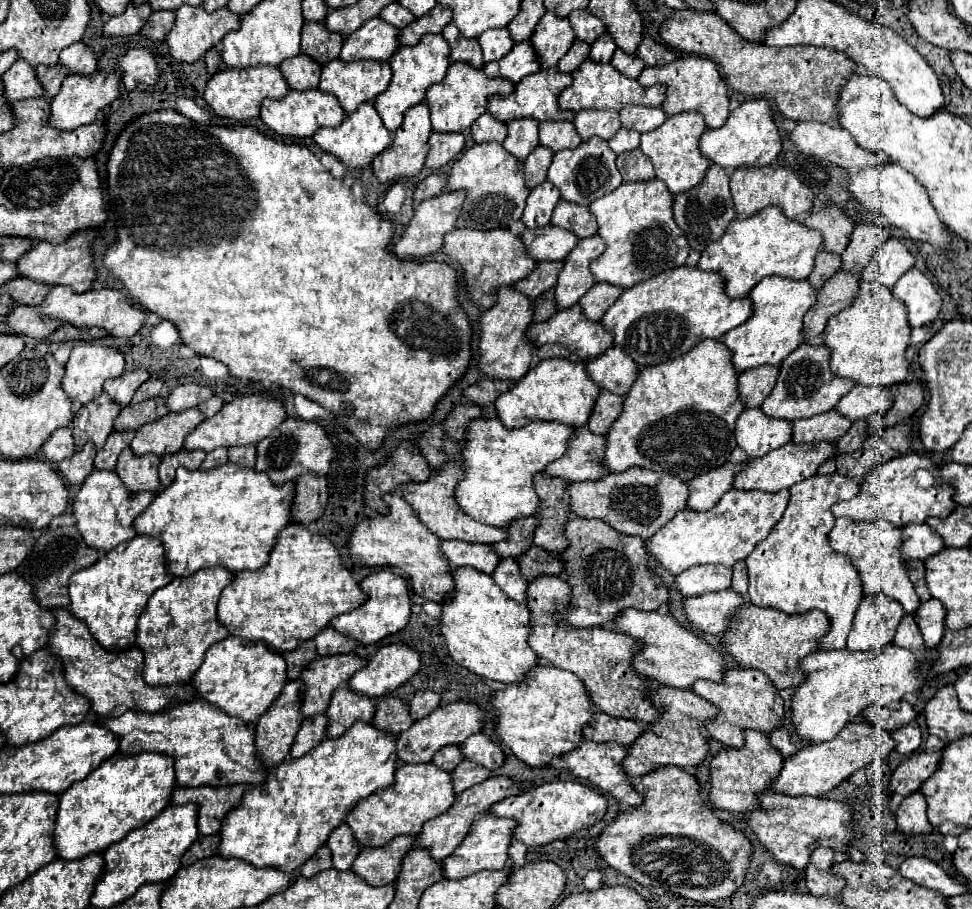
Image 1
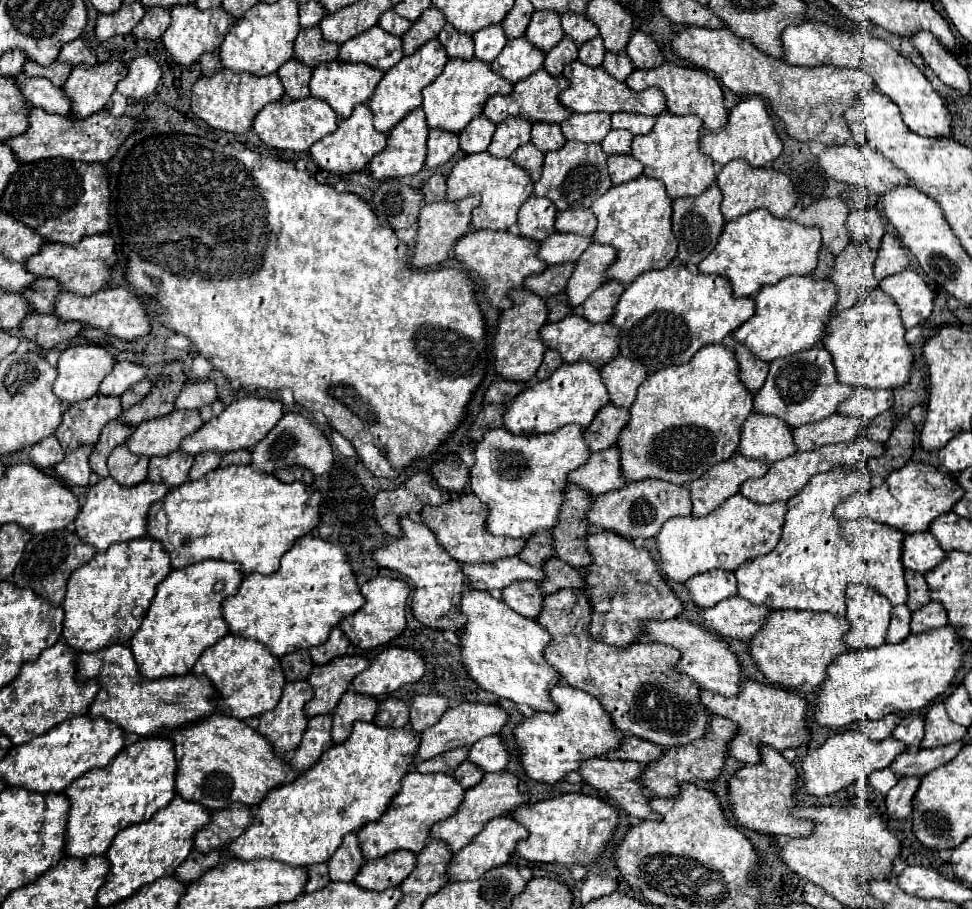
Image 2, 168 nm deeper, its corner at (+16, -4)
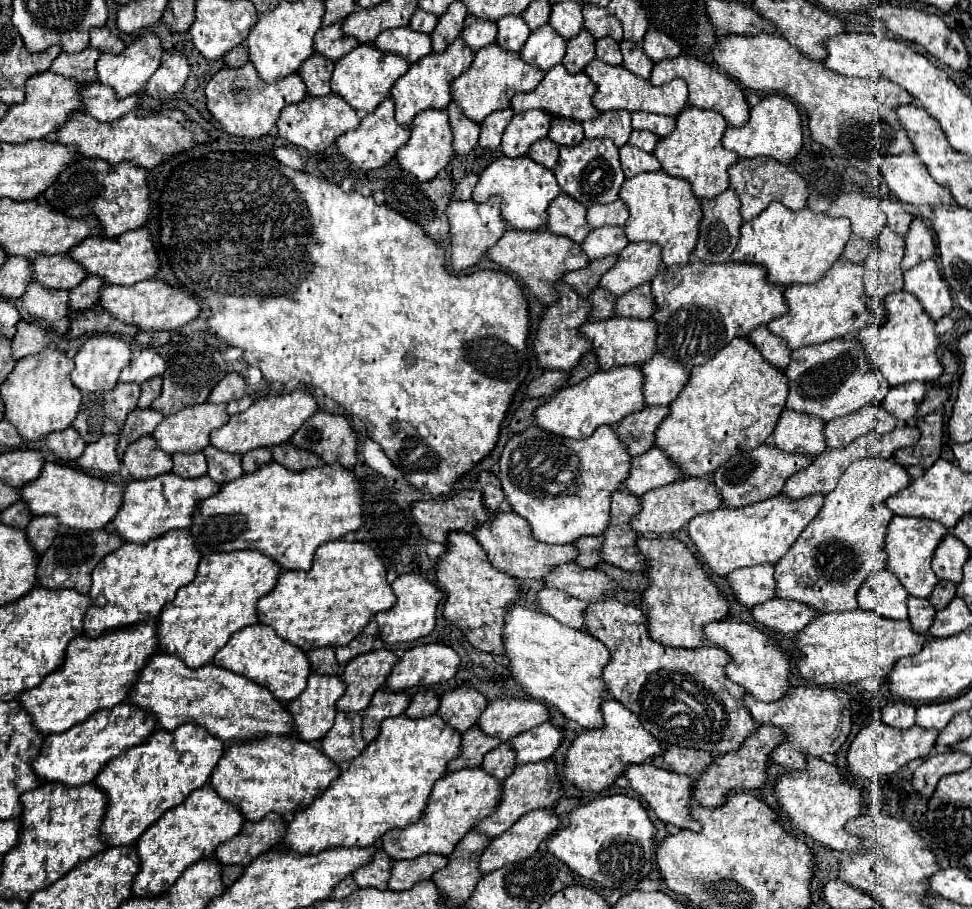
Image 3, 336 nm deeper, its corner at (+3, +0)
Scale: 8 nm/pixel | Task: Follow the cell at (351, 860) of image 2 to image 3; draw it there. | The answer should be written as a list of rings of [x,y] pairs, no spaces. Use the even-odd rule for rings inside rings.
[[[379,851],[375,859],[353,873],[353,879],[359,887],[373,887],[373,889],[387,889],[389,887],[389,875],[391,875],[391,859],[385,851]]]

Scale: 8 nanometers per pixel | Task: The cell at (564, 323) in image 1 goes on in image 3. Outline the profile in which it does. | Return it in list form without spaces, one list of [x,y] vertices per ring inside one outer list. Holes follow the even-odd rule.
[[[613,317],[607,321],[589,321],[581,327],[581,333],[593,341],[595,355],[603,371],[621,365],[643,365],[657,353],[657,323],[653,319]]]

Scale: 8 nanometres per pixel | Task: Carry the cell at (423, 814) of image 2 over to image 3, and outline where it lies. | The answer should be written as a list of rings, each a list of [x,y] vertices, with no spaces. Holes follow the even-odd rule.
[[[481,767],[475,769],[461,769],[455,773],[445,775],[439,779],[433,787],[433,793],[429,797],[425,817],[421,817],[417,823],[405,827],[405,829],[393,829],[381,837],[381,847],[385,853],[399,861],[399,859],[415,859],[425,853],[437,853],[449,857],[457,843],[485,817],[493,815],[499,799],[503,795],[501,789],[503,783],[499,783],[493,775],[485,773]]]

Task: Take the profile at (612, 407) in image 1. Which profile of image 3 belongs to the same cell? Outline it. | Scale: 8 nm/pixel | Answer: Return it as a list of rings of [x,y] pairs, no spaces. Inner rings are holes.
[[[665,405],[645,407],[643,411],[625,417],[617,425],[617,433],[631,455],[641,455],[641,453],[647,453],[651,447],[655,447],[657,425],[667,415],[669,415],[669,409]]]

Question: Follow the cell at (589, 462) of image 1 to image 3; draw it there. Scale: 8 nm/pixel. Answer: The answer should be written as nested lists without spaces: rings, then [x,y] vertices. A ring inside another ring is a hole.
[[[653,447],[641,457],[633,457],[631,461],[631,475],[625,481],[625,489],[633,495],[645,495],[647,491],[665,487],[669,483],[675,483],[677,479],[683,479],[685,473],[681,467],[665,455],[665,451]]]

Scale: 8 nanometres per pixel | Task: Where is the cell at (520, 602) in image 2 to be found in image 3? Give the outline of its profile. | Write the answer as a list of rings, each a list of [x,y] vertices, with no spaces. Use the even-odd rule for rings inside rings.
[[[541,589],[537,595],[539,601],[539,609],[543,609],[547,615],[555,617],[559,623],[585,631],[585,609],[589,607],[587,601],[579,601],[575,597],[571,597],[565,591],[559,589]]]

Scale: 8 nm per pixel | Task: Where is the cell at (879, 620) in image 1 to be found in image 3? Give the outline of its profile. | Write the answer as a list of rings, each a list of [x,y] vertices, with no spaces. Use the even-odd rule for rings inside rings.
[[[877,571],[869,575],[857,591],[861,609],[873,611],[887,619],[907,617],[907,591],[891,571]]]

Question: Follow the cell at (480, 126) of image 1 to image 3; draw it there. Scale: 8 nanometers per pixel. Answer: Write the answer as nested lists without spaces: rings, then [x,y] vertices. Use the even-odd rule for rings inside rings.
[[[501,109],[501,111],[495,111],[489,117],[485,117],[485,121],[481,121],[479,145],[485,149],[497,149],[501,145],[503,131],[509,125],[511,117],[513,117],[511,109]]]

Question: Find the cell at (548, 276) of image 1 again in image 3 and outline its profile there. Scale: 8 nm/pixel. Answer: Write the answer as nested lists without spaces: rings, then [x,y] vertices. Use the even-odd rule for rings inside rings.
[[[615,255],[597,259],[597,261],[593,261],[593,263],[591,263],[589,267],[585,267],[585,269],[567,273],[567,275],[565,275],[565,283],[569,283],[579,295],[587,297],[587,295],[599,285],[599,279],[601,279],[613,265],[615,265]]]

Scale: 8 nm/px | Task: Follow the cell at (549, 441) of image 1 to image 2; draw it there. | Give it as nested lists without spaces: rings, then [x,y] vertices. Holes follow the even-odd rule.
[[[564,425],[554,433],[540,435],[512,435],[506,429],[490,429],[474,447],[474,465],[470,469],[470,489],[486,505],[486,531],[506,537],[530,537],[536,531],[550,531],[558,521],[562,491],[566,487],[566,473],[580,467],[590,451],[582,439],[580,425]]]

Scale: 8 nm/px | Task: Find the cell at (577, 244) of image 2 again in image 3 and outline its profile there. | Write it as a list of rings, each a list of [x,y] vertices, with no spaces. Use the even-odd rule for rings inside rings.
[[[597,227],[581,243],[591,261],[607,255],[617,255],[621,253],[621,249],[625,249],[625,245],[629,245],[629,239],[625,237],[623,227]]]

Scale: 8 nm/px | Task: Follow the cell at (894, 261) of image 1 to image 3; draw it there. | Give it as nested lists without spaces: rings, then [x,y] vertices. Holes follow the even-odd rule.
[[[915,219],[905,235],[905,257],[903,257],[903,271],[915,267],[917,263],[931,259],[935,255],[935,235],[933,229],[923,221]]]

